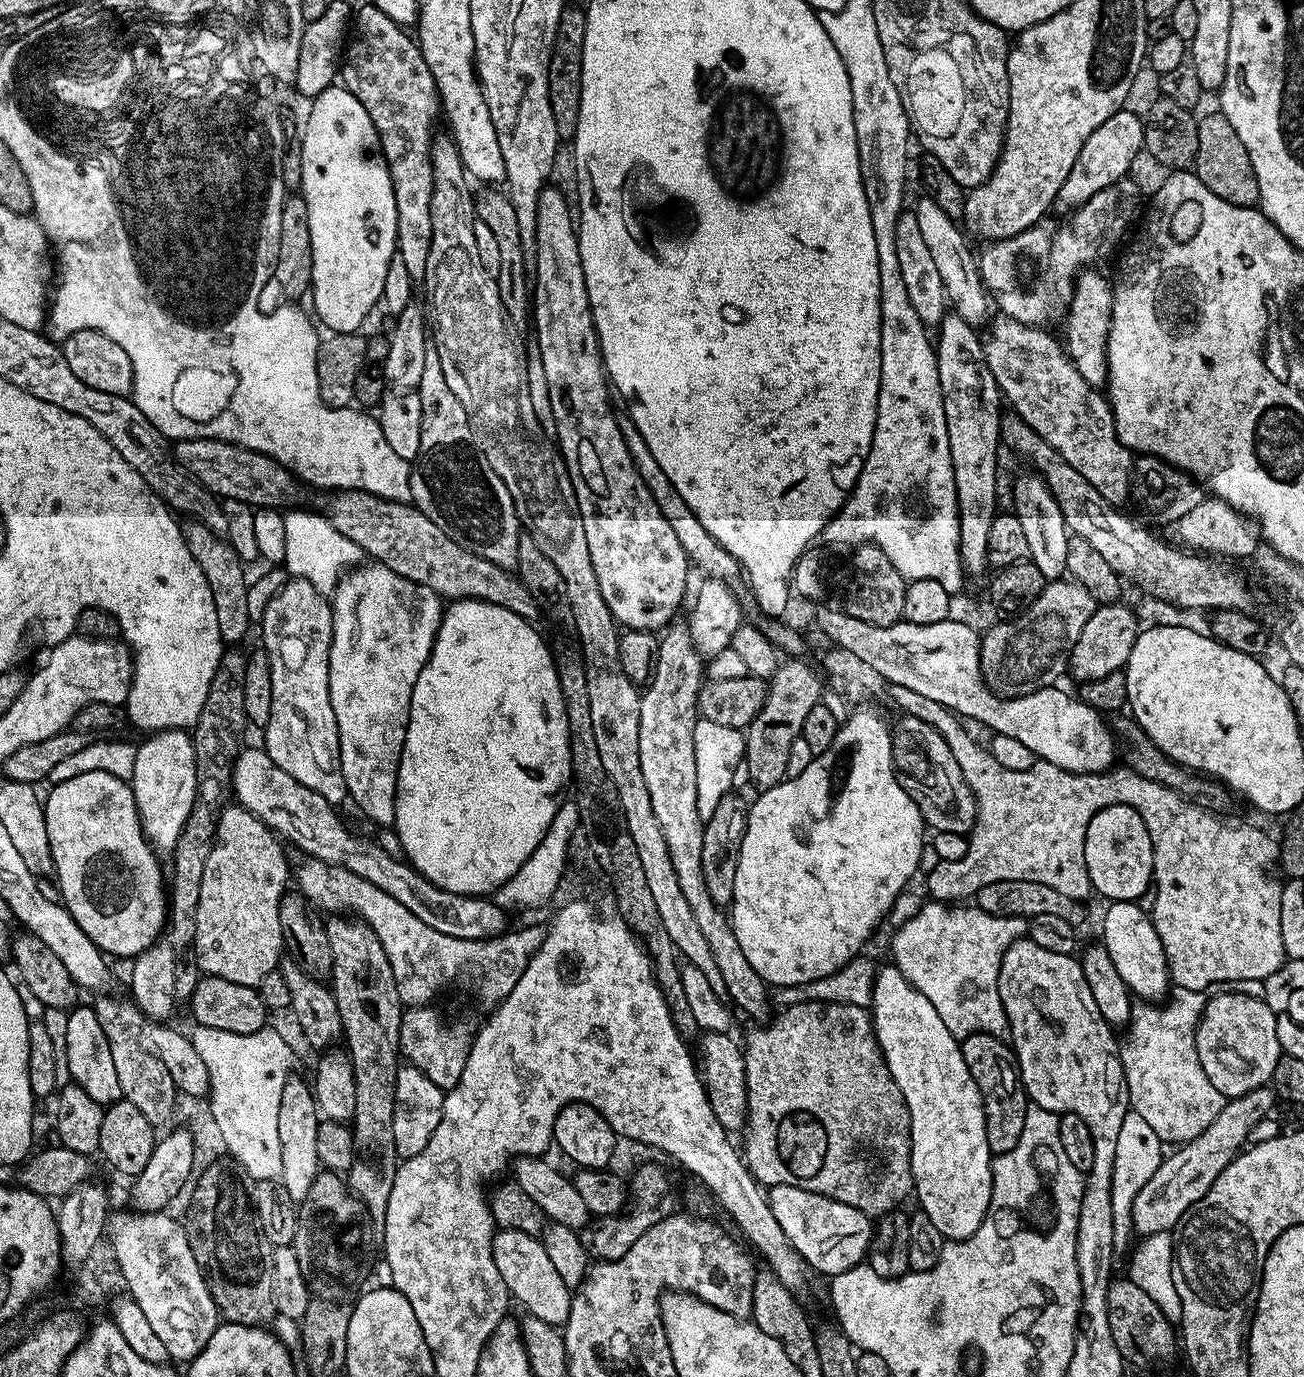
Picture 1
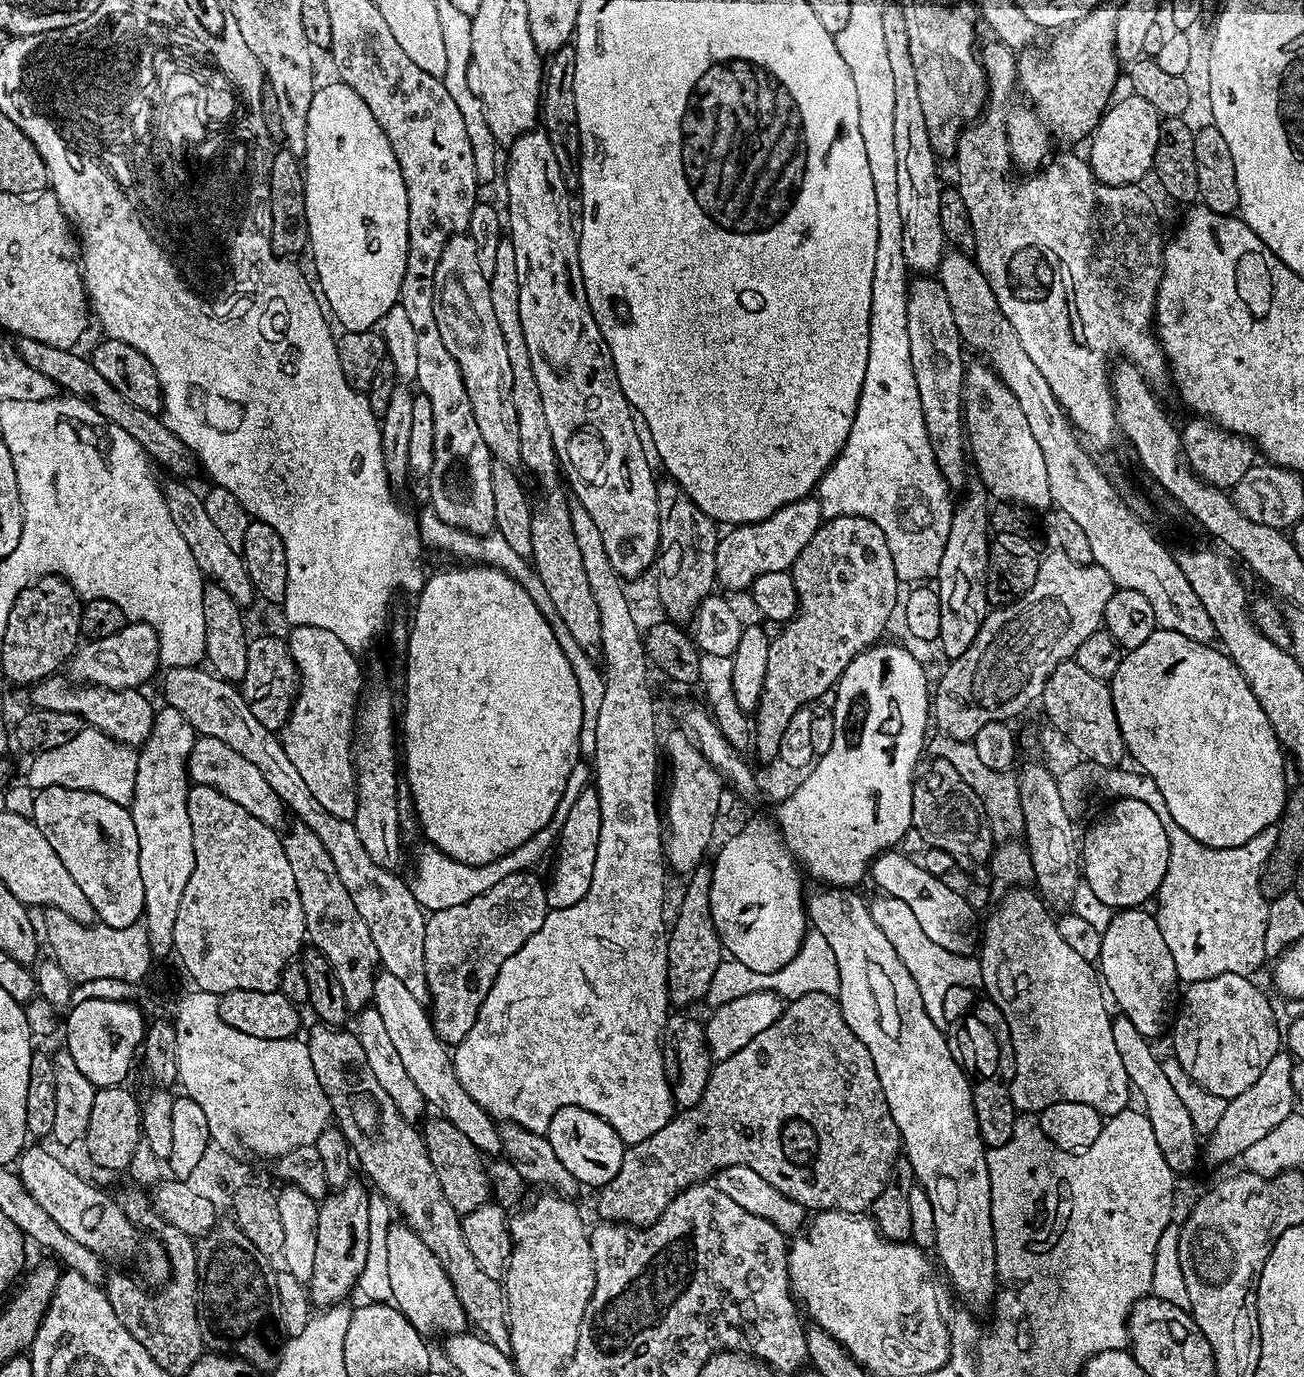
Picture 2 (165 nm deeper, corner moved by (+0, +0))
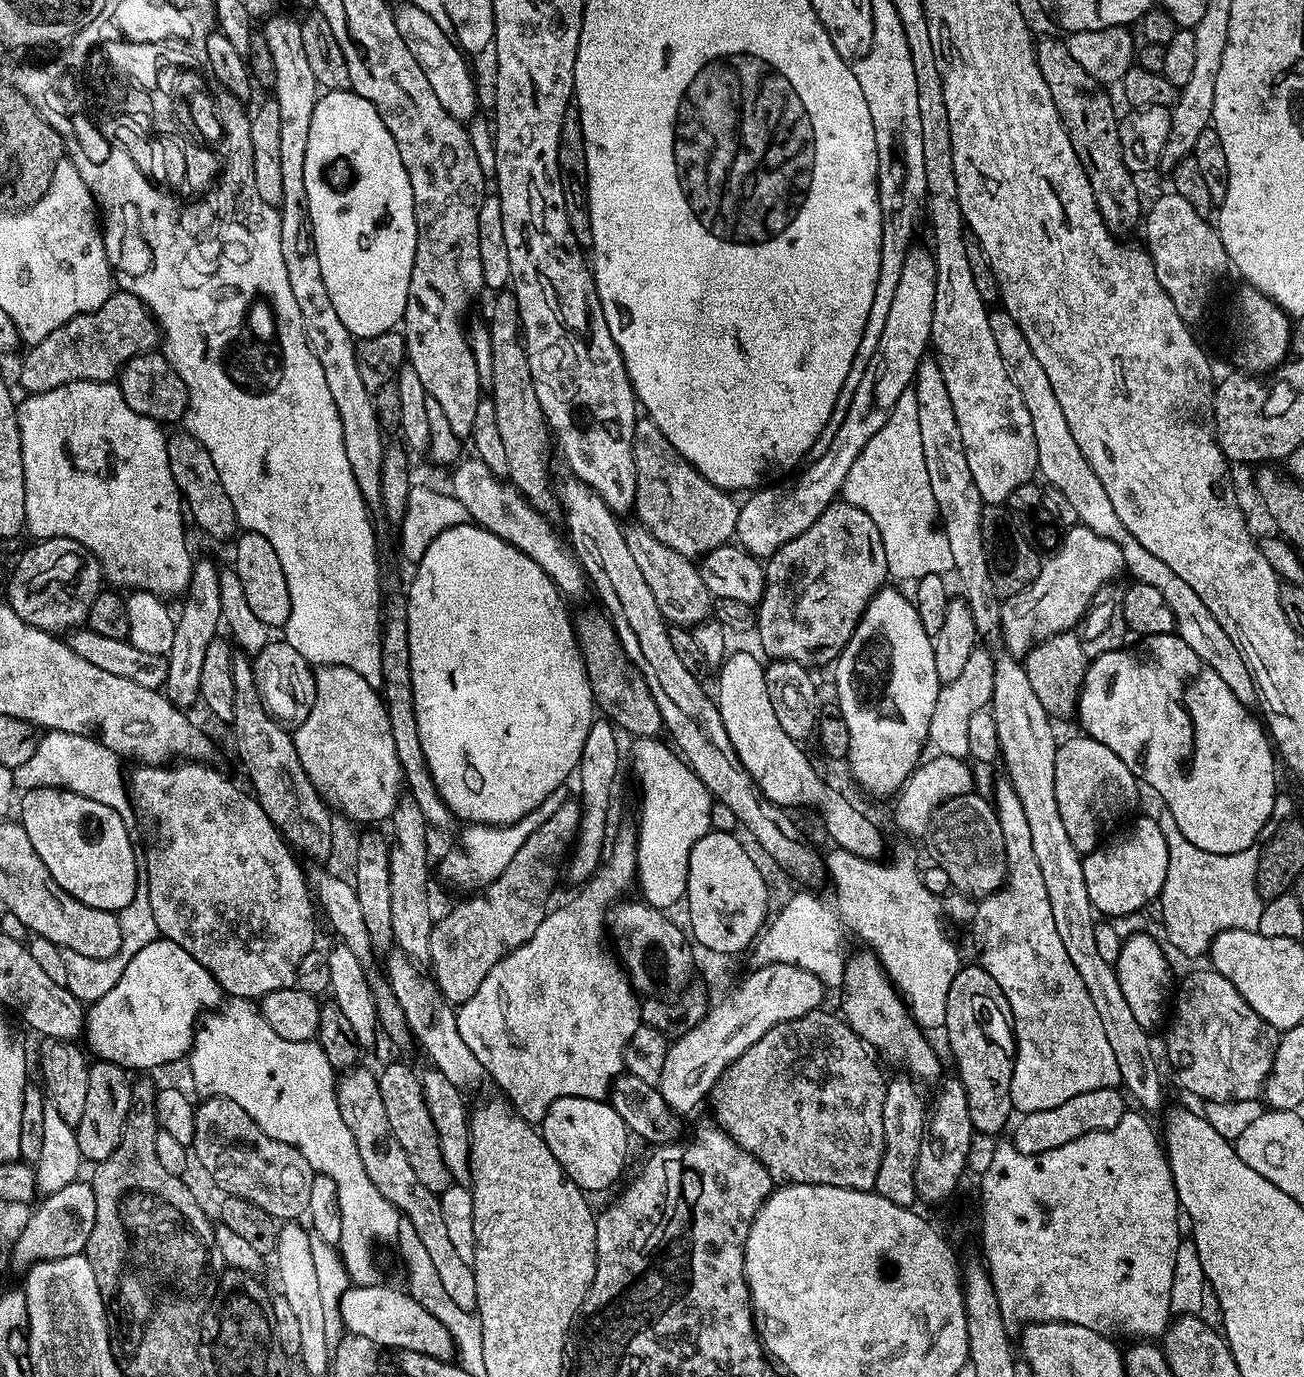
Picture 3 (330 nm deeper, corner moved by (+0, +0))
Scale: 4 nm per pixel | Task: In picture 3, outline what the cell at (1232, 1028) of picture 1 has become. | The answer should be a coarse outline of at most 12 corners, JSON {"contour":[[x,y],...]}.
{"contour":[[1215,970],[1174,992],[1168,1060],[1188,1092],[1254,1100],[1281,1033]]}

